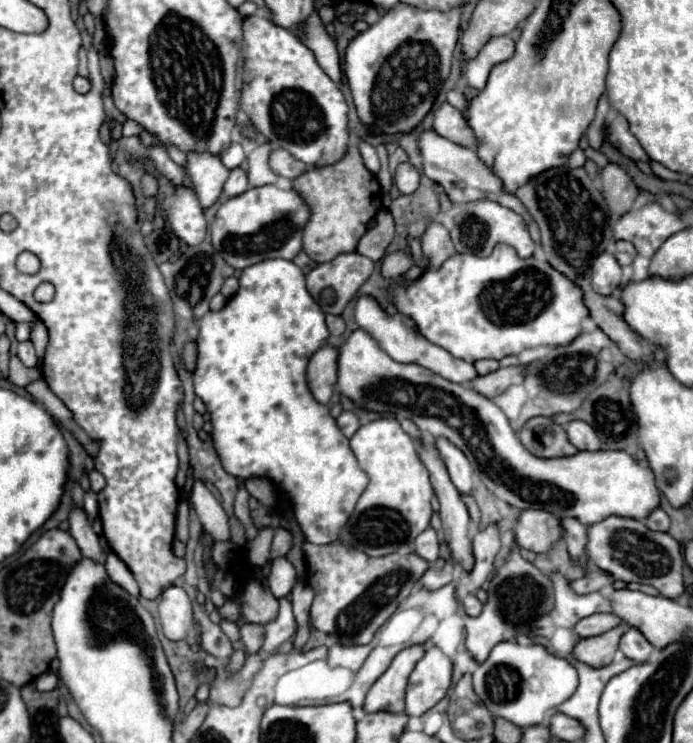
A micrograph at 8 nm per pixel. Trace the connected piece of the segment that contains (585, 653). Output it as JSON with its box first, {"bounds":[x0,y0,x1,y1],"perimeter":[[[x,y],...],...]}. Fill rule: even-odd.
{"bounds":[574,623,628,667],"perimeter":[[[622,623],[620,627],[614,627],[612,631],[606,631],[602,635],[580,639],[580,643],[574,647],[574,655],[590,667],[604,667],[614,661],[618,641],[624,635],[624,631],[628,631],[628,625]]]}

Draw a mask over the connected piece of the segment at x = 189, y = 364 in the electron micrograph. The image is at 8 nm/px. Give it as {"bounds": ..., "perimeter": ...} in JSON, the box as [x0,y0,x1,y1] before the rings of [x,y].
{"bounds":[184,341,196,371],"perimeter":[[[188,341],[186,345],[184,345],[184,367],[186,367],[186,371],[194,371],[194,367],[196,367],[196,343],[194,341]]]}

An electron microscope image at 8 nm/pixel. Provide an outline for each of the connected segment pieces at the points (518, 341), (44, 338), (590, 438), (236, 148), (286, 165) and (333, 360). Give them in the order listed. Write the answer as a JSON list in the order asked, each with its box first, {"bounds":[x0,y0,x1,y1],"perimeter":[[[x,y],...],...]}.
[{"bounds":[390,245,590,363],"perimeter":[[[496,245],[490,257],[456,253],[440,269],[426,269],[408,289],[396,285],[390,287],[390,297],[400,313],[416,321],[418,331],[428,341],[468,363],[478,359],[500,361],[506,355],[518,355],[526,347],[568,345],[580,335],[582,321],[590,313],[584,305],[584,291],[580,291],[576,283],[566,275],[560,275],[560,271],[556,271],[548,261],[538,261],[534,257],[520,259],[508,245]]]},{"bounds":[30,321,48,361],"perimeter":[[[40,321],[34,325],[30,341],[34,343],[34,347],[36,347],[36,355],[38,355],[38,359],[42,361],[42,359],[44,359],[44,351],[46,351],[46,345],[48,345],[48,329],[46,329],[46,327],[44,327]]]},{"bounds":[566,421,600,451],"perimeter":[[[584,421],[568,423],[566,433],[568,433],[570,443],[580,451],[598,451],[600,449],[600,439],[598,439],[596,431]]]},{"bounds":[220,141,246,169],"perimeter":[[[234,141],[234,143],[230,143],[230,145],[220,153],[220,159],[222,159],[222,163],[224,163],[228,169],[234,169],[234,167],[240,167],[240,165],[242,165],[242,161],[246,159],[246,153],[244,153],[242,145]]]},{"bounds":[268,149,312,179],"perimeter":[[[274,149],[274,151],[270,153],[268,163],[270,163],[270,169],[272,169],[276,175],[282,175],[282,177],[288,177],[288,179],[296,179],[296,177],[302,175],[304,171],[312,169],[312,167],[304,165],[302,161],[294,159],[294,157],[292,157],[288,151],[284,151],[284,149]]]},{"bounds":[306,343,338,405],"perimeter":[[[332,343],[320,347],[308,363],[306,371],[308,389],[312,397],[322,405],[326,405],[332,397],[336,383],[336,365],[338,365],[338,351]]]}]

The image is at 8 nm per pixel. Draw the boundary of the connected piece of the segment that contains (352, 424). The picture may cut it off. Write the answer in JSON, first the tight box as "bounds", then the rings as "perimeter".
{"bounds":[336,411,360,439],"perimeter":[[[344,411],[344,413],[342,413],[338,419],[336,419],[336,425],[340,427],[342,435],[350,439],[350,437],[356,433],[356,429],[360,427],[360,421],[358,421],[358,417],[356,417],[354,413],[350,413],[350,411]]]}

